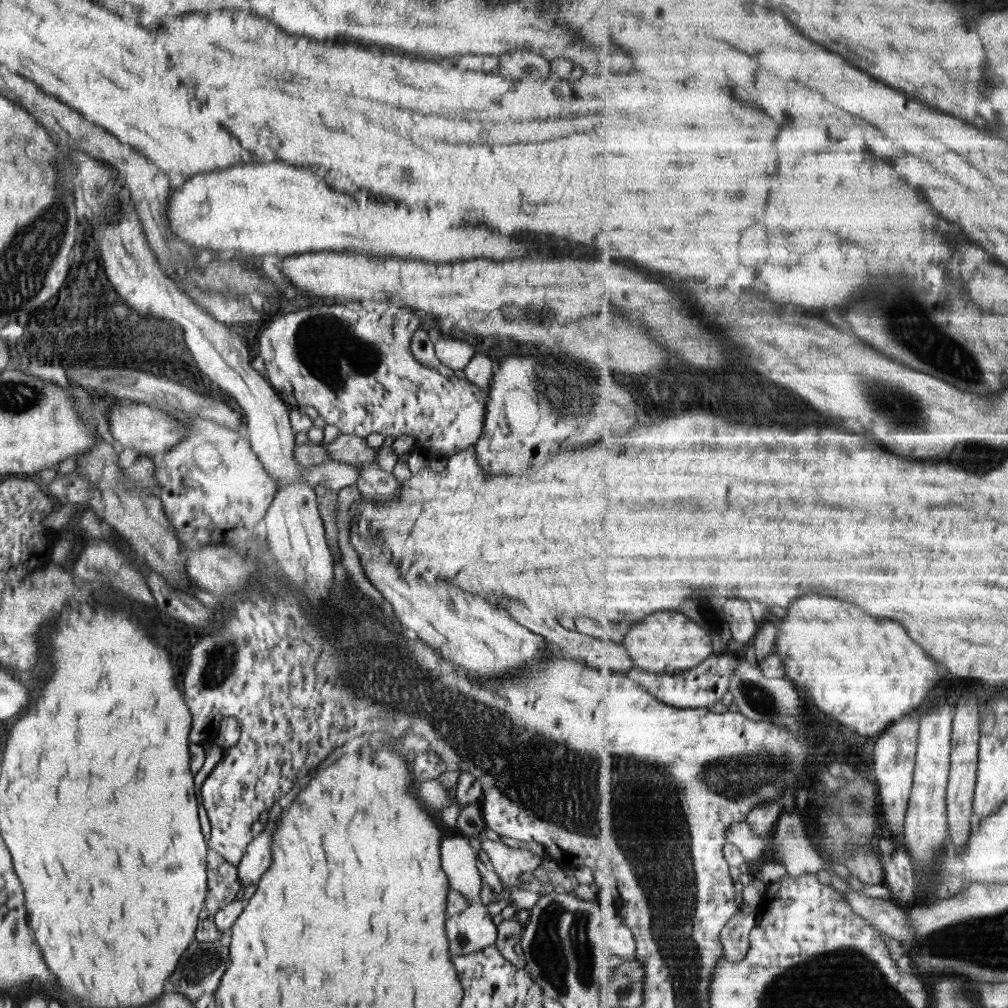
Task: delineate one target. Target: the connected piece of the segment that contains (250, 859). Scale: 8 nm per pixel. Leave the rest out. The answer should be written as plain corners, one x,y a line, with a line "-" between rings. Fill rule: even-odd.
275,822
265,823
264,830
246,847
240,864
237,866
237,875
241,886
257,884
260,877
268,870
272,862
272,835

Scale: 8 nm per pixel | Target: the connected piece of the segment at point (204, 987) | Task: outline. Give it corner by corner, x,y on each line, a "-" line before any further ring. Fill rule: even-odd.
194,940
182,954
169,990
196,1002
204,994
214,993
230,962
227,940
200,942

